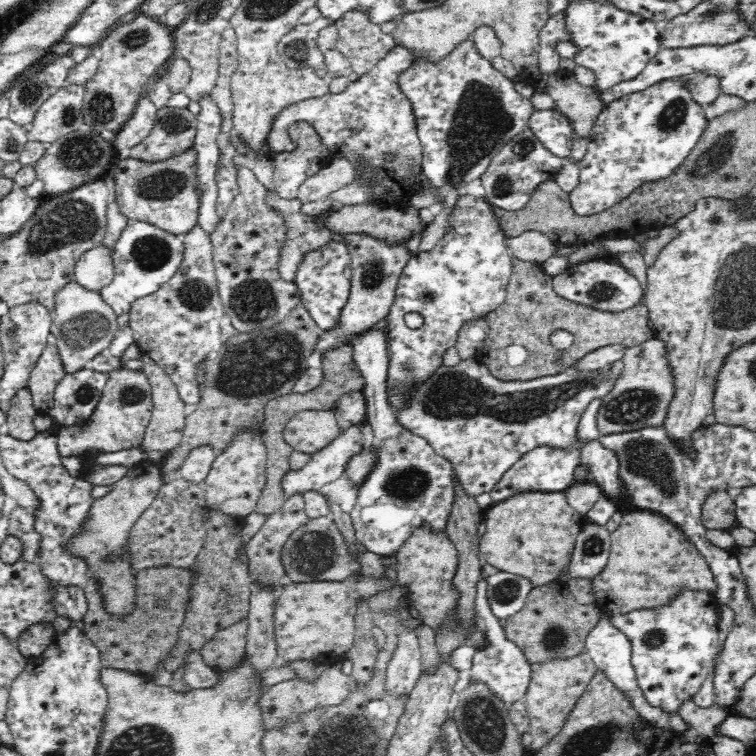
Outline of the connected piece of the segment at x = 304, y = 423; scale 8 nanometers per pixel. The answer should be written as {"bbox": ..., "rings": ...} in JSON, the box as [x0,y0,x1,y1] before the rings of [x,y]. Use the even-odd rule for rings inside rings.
{"bbox":[283,410,342,455],"rings":[[[303,410],[285,424],[283,440],[293,451],[312,455],[342,433],[333,410]]]}

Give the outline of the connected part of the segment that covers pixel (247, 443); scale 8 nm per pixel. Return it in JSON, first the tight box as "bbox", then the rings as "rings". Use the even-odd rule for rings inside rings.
{"bbox":[202,430,266,518],"rings":[[[244,430],[235,442],[222,453],[217,455],[208,477],[202,487],[205,492],[206,507],[222,510],[234,517],[245,518],[255,511],[259,496],[266,484],[266,446],[261,433]]]}

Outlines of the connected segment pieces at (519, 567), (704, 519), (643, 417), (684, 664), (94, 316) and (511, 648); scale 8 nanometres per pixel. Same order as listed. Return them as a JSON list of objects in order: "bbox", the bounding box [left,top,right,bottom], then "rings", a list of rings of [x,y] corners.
[{"bbox":[479,491,584,586],"rings":[[[565,491],[555,493],[518,493],[493,504],[484,513],[486,531],[479,538],[479,552],[483,563],[528,578],[535,586],[556,581],[561,571],[569,569],[570,553],[584,526],[579,515],[569,506]]]},{"bbox":[701,489,735,529],"rings":[[[714,489],[706,495],[701,508],[701,523],[706,529],[726,529],[734,521],[731,504],[735,500],[722,489]]]},{"bbox":[598,336,677,434],"rings":[[[654,336],[636,346],[628,347],[622,361],[624,372],[614,388],[602,398],[602,406],[598,410],[598,429],[601,434],[618,434],[650,426],[663,426],[677,389],[674,369],[670,365],[668,344]]]},{"bbox":[614,587,724,714],"rings":[[[682,587],[667,602],[657,607],[636,609],[623,615],[614,615],[614,626],[622,630],[631,642],[631,659],[636,671],[637,685],[647,704],[666,714],[677,714],[680,706],[700,690],[704,681],[712,675],[714,660],[724,646],[724,639],[718,630],[719,600],[715,593],[706,590],[691,590]]]},{"bbox":[51,280,118,372],"rings":[[[72,280],[59,288],[54,295],[55,305],[51,312],[51,332],[57,338],[66,372],[81,369],[95,354],[109,348],[118,330],[116,311],[104,302],[101,291],[88,290]]]},{"bbox":[465,576,533,703],"rings":[[[481,576],[475,591],[475,610],[486,630],[486,637],[490,644],[484,650],[477,651],[472,670],[465,677],[490,685],[490,689],[498,698],[506,703],[513,703],[518,699],[523,699],[528,690],[533,672],[530,668],[531,662],[526,658],[524,651],[505,636],[504,629],[499,625],[498,619],[494,617],[489,607],[487,590],[485,576]]]}]

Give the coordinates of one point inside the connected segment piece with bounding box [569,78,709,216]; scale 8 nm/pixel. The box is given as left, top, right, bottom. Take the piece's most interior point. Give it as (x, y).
(643, 137)

